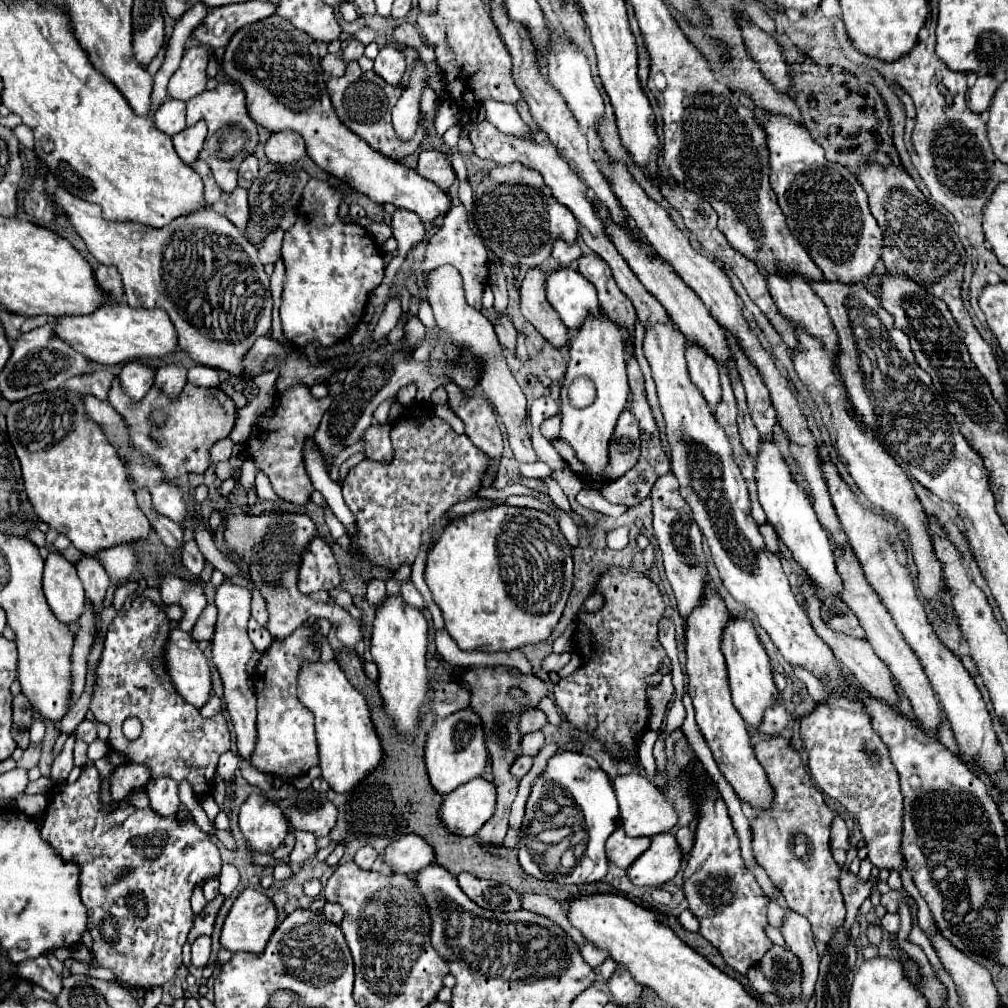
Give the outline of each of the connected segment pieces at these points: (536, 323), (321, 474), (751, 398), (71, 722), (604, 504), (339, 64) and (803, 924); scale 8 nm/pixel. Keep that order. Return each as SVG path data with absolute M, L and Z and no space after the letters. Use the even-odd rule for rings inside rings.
M540 268L528 270L520 286L522 316L556 348L568 344L568 328L546 300L546 274Z
M306 440L306 446L304 446L304 456L306 456L306 472L314 484L314 488L326 498L326 502L330 504L332 512L346 524L346 530L348 534L352 536L354 534L354 516L352 512L348 510L348 506L344 504L344 498L342 498L342 488L340 484L336 484L326 466L324 466L324 458L322 454L316 450L314 442L312 440Z
M726 338L728 340L728 346L732 348L734 356L736 356L736 364L738 364L738 372L742 376L742 384L746 388L746 396L748 396L748 408L752 412L752 420L760 432L760 438L764 442L772 440L774 436L774 426L776 426L776 410L770 402L770 392L768 388L762 384L760 376L758 376L758 370L748 364L750 360L744 356L744 352L738 350L736 346L736 340L732 342L732 338Z
M86 690L80 696L80 700L74 704L74 708L60 720L60 732L62 734L72 734L76 730L76 726L84 720L88 706L90 706L90 696L92 696L92 690Z
M580 490L576 494L576 502L588 510L596 510L596 512L604 512L610 516L620 516L622 512L626 512L626 506L614 506L608 500L604 500L600 496L600 492L596 490Z
M338 52L338 54L326 54L324 58L322 58L322 70L324 70L324 74L326 76L332 76L332 78L338 78L338 76L342 76L344 74L344 68L346 68L346 64L342 62L342 54Z
M786 908L780 932L786 940L786 946L794 954L798 954L798 958L802 962L802 974L804 974L802 976L802 998L810 1000L816 978L818 978L818 964L820 964L820 956L814 946L810 922L806 920L806 916L794 912L792 908Z

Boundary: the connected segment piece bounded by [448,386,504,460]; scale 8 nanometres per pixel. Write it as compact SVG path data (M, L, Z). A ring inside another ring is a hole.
M452 386L448 404L466 424L466 434L474 442L474 446L482 448L482 452L488 454L490 460L498 460L502 456L504 444L502 432L488 400L482 396L464 396L458 386Z

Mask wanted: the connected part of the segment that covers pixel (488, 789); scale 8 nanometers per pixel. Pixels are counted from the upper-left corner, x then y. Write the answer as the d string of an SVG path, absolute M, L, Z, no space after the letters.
M478 776L444 796L440 818L446 828L458 836L474 836L494 816L496 788L490 780Z

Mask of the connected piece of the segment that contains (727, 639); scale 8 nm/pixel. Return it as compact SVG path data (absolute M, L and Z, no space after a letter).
M732 618L726 626L724 638L722 638L722 652L726 656L726 666L728 666L728 678L730 678L730 692L732 692L732 702L744 722L750 728L756 728L764 720L766 708L772 708L778 704L778 688L772 678L772 666L768 660L768 654L762 646L762 642L756 636L756 630L750 620L746 618Z

